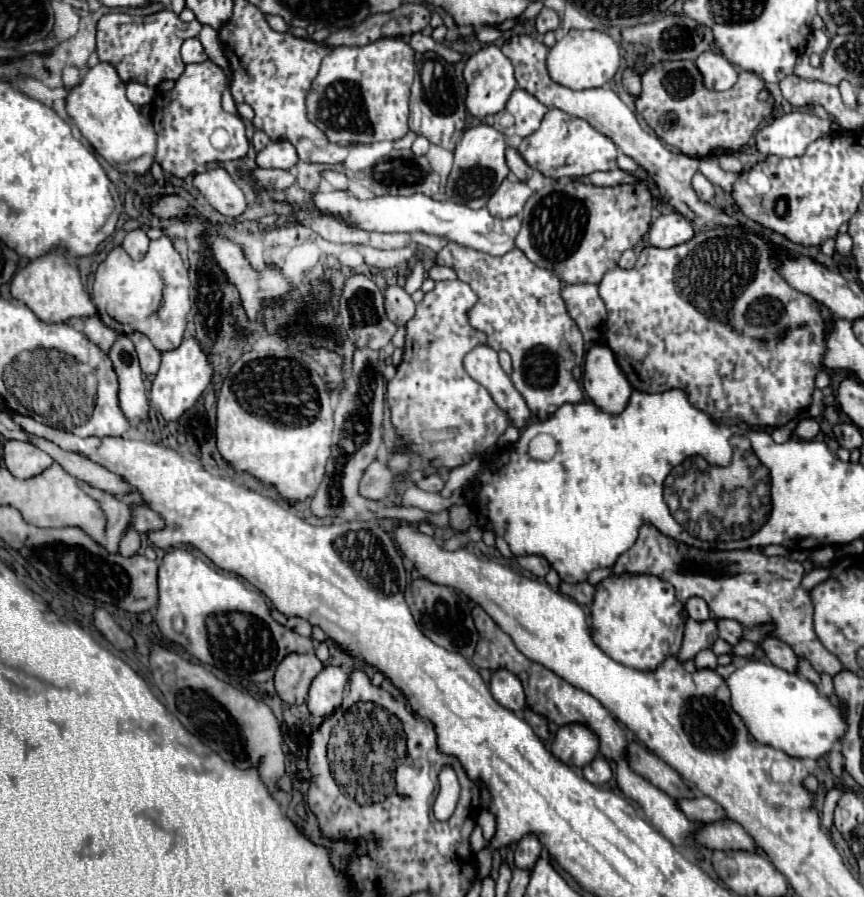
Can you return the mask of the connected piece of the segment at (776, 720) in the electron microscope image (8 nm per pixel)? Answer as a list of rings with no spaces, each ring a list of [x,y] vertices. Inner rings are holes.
[[[748,660],[726,680],[732,692],[734,712],[744,720],[750,734],[776,750],[794,758],[822,758],[846,732],[844,708],[826,698],[812,682],[798,674],[790,674],[774,664]]]

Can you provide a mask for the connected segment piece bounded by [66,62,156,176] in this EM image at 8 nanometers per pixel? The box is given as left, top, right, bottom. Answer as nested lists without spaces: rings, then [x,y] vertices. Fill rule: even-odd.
[[[100,62],[90,68],[84,82],[68,90],[66,112],[70,122],[80,134],[94,146],[94,150],[118,170],[128,170],[136,176],[146,176],[156,162],[156,132],[150,118],[142,116],[138,108],[126,98],[126,82],[122,82],[116,70]]]

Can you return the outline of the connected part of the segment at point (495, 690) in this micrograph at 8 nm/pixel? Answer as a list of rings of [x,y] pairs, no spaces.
[[[496,670],[492,674],[490,692],[498,704],[502,704],[508,710],[514,710],[516,714],[520,714],[526,706],[522,682],[508,670]]]

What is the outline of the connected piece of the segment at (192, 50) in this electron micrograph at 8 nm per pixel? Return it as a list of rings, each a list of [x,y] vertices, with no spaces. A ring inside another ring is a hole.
[[[190,38],[182,44],[182,60],[184,64],[192,64],[192,62],[206,62],[208,56],[200,44],[198,38]]]

